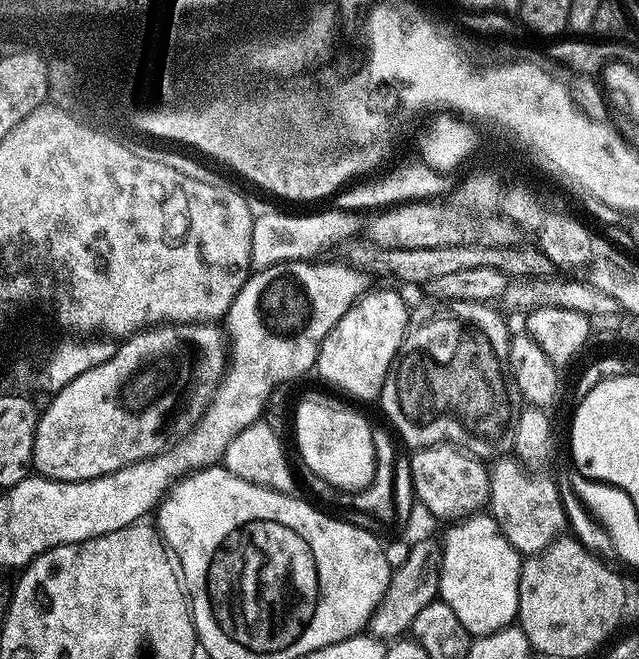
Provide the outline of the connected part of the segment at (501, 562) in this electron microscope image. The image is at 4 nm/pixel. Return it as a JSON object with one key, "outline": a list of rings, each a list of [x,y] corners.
{"outline":[[[477,514],[451,525],[452,528],[442,536],[444,557],[440,567],[439,599],[458,614],[458,622],[468,631],[469,637],[479,638],[507,628],[517,619],[518,582],[520,581],[521,553],[502,534],[498,522],[490,514]]]}

